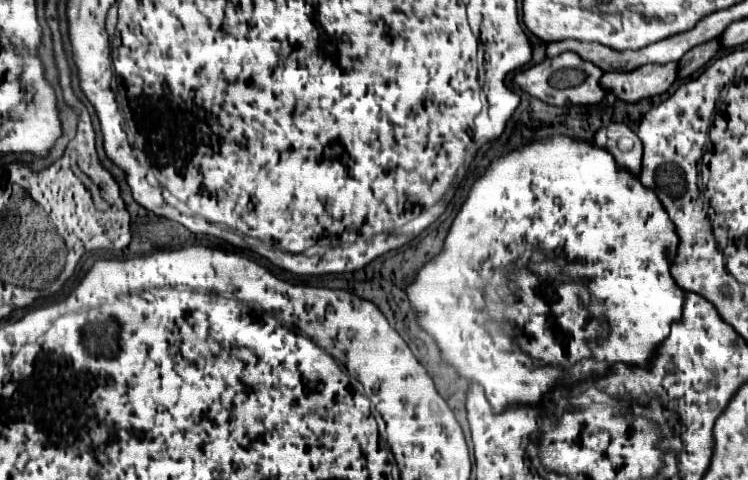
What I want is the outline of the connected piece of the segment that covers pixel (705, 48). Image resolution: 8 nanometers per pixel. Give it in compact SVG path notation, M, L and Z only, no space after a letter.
M716 39L704 43L704 45L696 45L696 49L690 49L680 61L678 61L678 77L686 79L690 75L694 75L698 69L702 69L712 57L716 57L720 45Z

